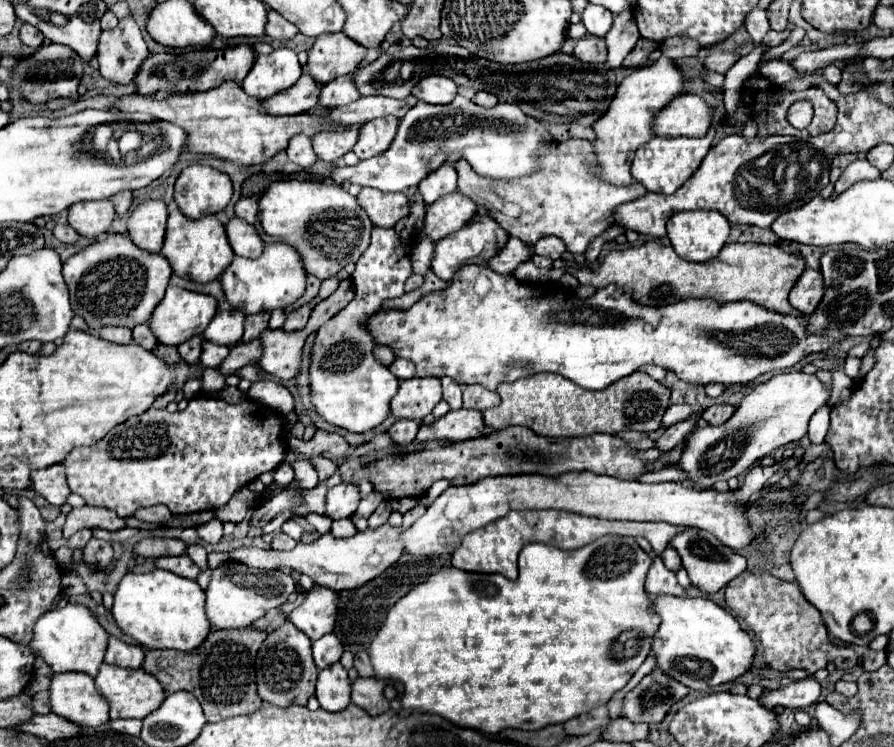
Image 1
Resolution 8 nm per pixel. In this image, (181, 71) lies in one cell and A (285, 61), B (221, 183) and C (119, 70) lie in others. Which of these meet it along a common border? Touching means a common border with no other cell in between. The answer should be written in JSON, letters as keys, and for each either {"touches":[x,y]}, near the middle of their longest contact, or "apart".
{"A":{"touches":[249,69]},"B":"apart","C":{"touches":[140,68]}}

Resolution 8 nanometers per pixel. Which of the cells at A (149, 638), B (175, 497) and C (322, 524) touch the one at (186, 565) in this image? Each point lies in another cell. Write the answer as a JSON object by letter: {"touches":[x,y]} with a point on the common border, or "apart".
{"A":{"touches":[175,573]},"B":"apart","C":"apart"}

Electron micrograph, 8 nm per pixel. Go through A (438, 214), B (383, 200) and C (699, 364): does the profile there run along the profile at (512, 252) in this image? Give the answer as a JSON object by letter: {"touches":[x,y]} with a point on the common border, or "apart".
{"A":"apart","B":"apart","C":{"touches":[496,271]}}

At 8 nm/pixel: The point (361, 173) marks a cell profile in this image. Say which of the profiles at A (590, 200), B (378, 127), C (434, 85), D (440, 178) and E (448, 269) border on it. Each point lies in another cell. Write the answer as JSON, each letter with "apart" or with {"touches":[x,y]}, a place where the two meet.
{"A":{"touches":[505,179]},"B":{"touches":[388,148]},"C":{"touches":[437,103]},"D":{"touches":[422,179]},"E":"apart"}

